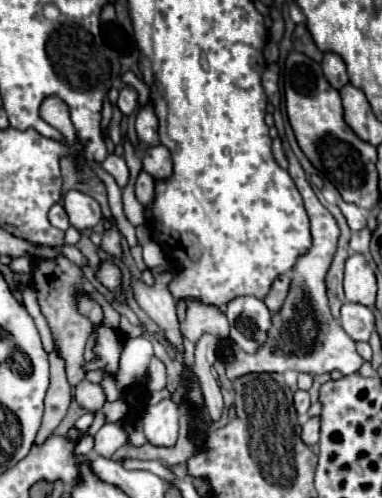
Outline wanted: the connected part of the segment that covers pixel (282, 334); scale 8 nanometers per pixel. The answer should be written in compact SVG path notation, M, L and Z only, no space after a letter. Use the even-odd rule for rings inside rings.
M281 94L280 99L268 102L275 107L273 117L289 162L288 172L292 175L292 179L304 199L304 207L310 217L312 247L304 255L300 255L292 267L290 289L288 289L288 295L286 295L280 311L272 313L272 325L268 329L268 339L254 353L244 353L236 343L220 343L218 355L224 361L226 377L230 381L240 375L246 375L246 373L264 373L264 371L266 373L284 373L288 369L298 371L298 373L308 373L308 375L322 375L322 373L330 373L330 371L338 369L342 375L350 375L362 367L364 359L356 353L356 345L344 333L344 329L340 327L340 321L332 317L330 305L328 305L328 295L326 295L326 283L324 283L328 267L330 267L332 257L336 253L340 229L338 229L338 223L332 217L332 213L314 195L300 163L289 146L285 135L284 117L279 109Z

